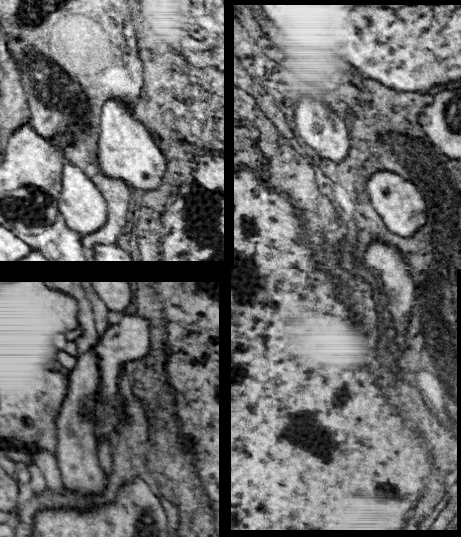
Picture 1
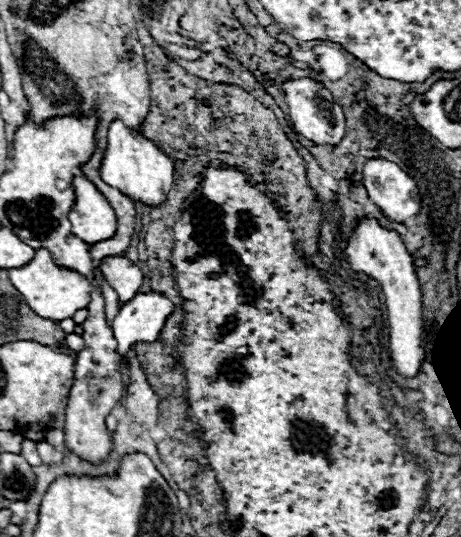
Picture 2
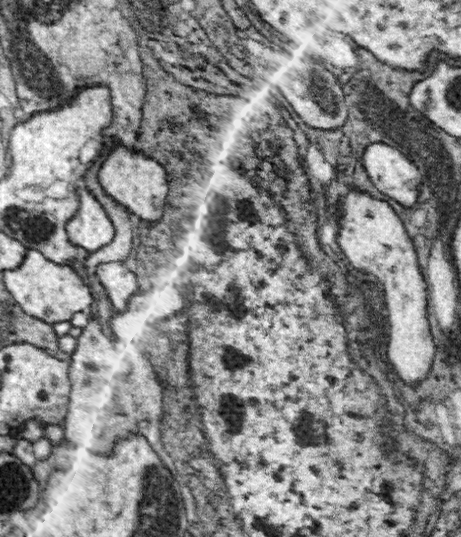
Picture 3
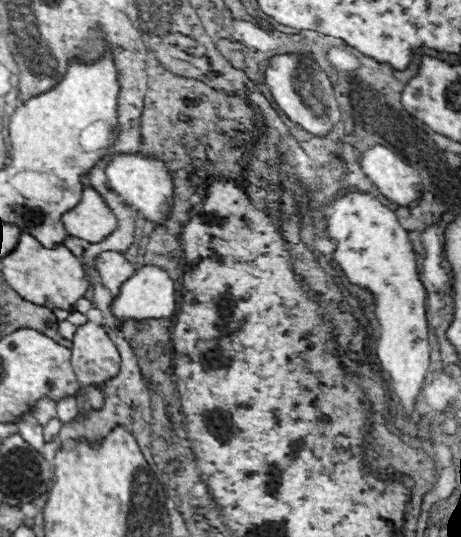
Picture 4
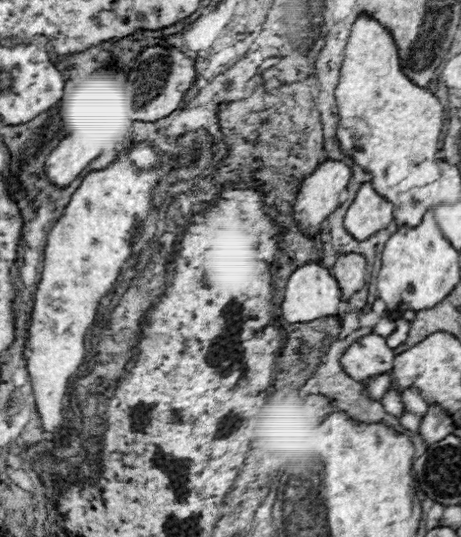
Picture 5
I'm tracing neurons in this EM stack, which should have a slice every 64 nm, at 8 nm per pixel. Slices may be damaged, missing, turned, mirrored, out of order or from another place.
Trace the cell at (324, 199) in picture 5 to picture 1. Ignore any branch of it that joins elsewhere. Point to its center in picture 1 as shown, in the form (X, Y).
(127, 151)

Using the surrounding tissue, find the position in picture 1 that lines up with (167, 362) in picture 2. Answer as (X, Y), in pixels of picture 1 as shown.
(155, 375)

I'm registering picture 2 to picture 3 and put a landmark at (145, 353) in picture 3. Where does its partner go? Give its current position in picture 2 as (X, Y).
(143, 361)

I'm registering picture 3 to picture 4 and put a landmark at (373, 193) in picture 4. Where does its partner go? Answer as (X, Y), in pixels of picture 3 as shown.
(369, 181)

